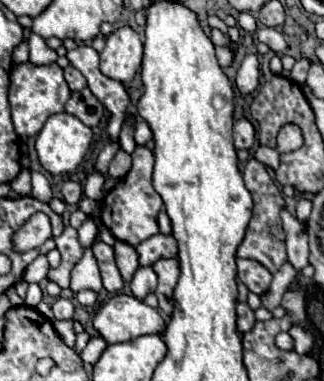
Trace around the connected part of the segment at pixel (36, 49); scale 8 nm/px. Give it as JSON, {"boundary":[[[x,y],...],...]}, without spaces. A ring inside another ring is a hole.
{"boundary":[[[30,34],[28,42],[30,42],[30,64],[34,64],[34,66],[46,66],[46,64],[54,64],[56,62],[56,58],[58,58],[56,52],[46,46],[46,42],[44,42],[42,36]]]}

